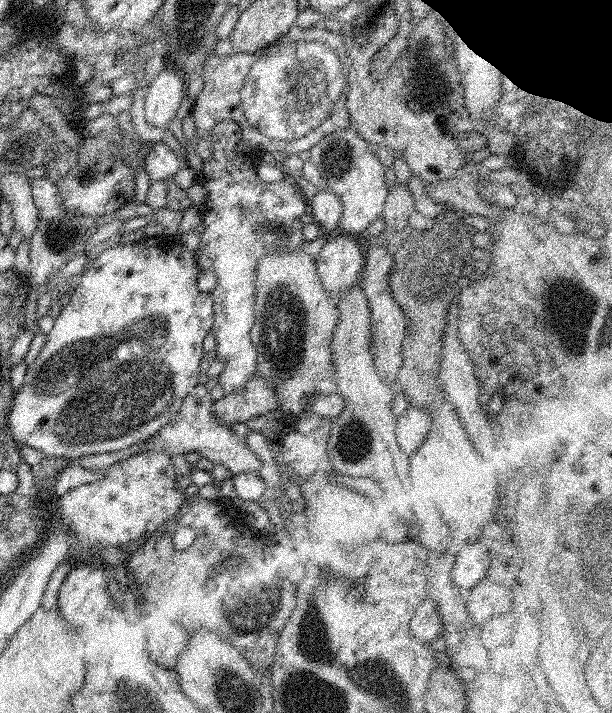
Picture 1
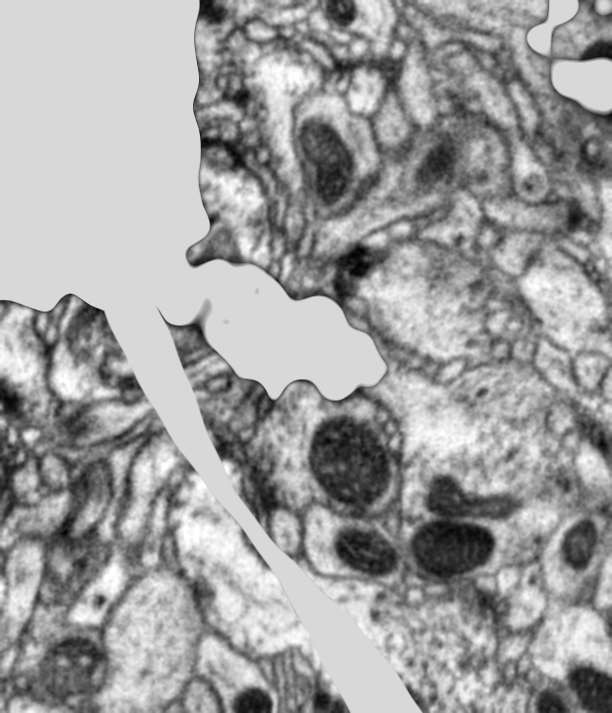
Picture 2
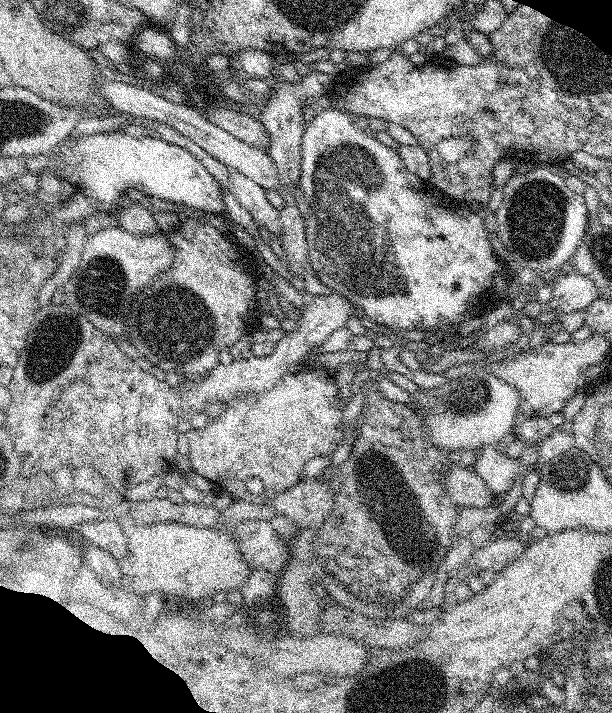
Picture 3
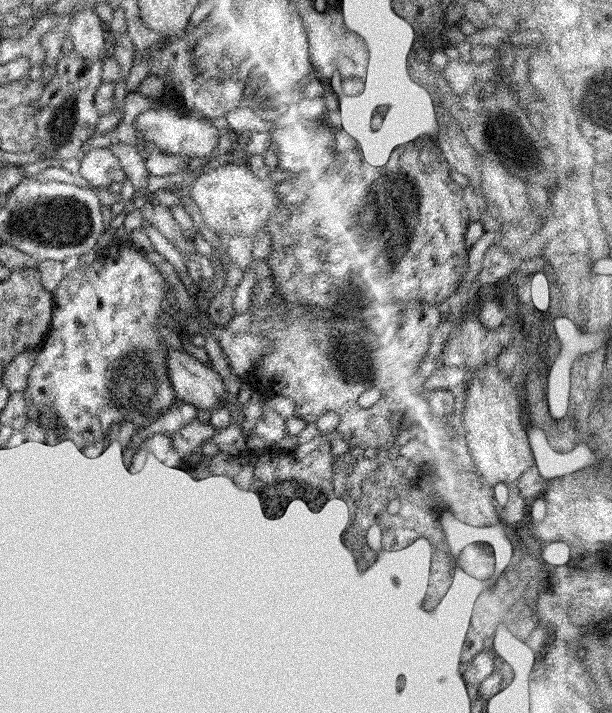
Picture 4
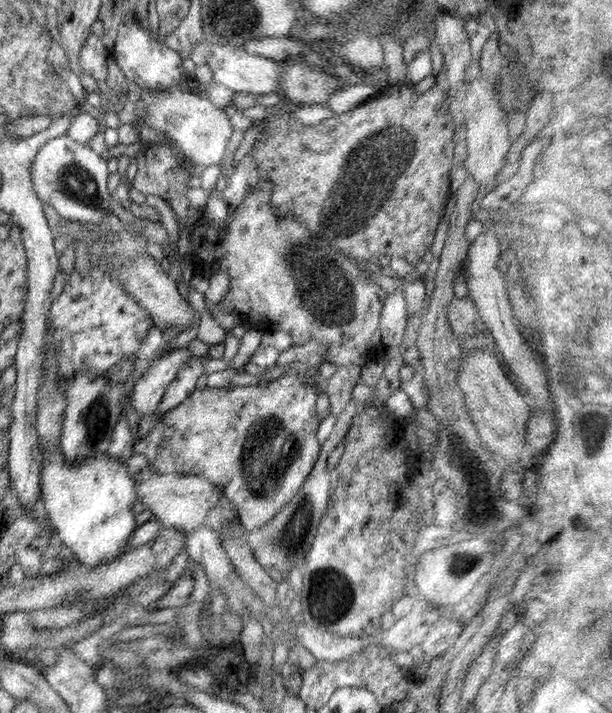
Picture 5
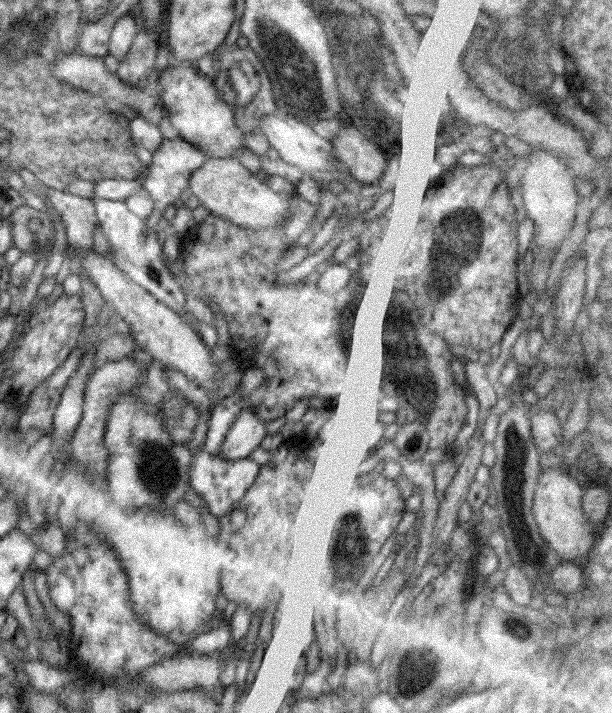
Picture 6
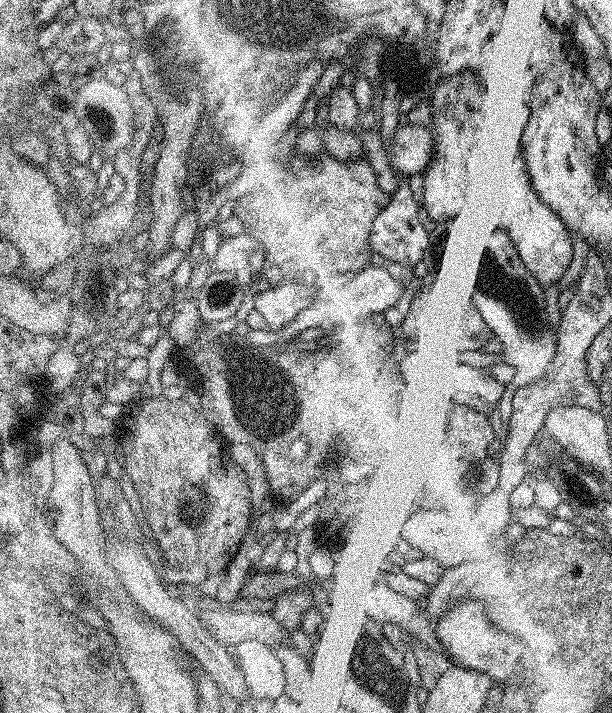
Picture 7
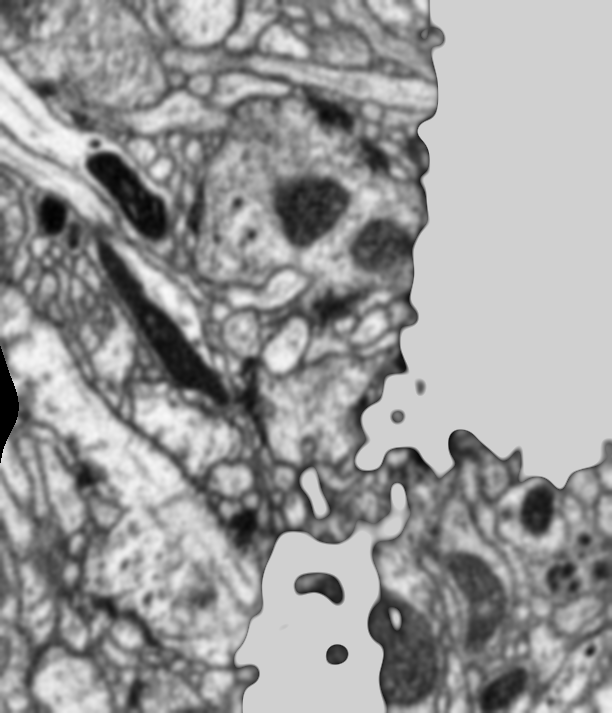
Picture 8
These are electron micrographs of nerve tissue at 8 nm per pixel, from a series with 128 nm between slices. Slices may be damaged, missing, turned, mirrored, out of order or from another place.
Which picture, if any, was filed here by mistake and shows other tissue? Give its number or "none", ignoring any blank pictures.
none

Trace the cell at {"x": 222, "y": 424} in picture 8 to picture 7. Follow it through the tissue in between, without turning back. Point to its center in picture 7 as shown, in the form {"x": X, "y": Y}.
{"x": 463, "y": 177}

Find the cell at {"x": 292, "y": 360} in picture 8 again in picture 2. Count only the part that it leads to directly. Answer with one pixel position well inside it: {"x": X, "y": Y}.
{"x": 167, "y": 451}

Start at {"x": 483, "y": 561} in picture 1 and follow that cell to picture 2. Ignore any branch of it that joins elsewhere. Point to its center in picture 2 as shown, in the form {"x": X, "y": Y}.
{"x": 591, "y": 366}

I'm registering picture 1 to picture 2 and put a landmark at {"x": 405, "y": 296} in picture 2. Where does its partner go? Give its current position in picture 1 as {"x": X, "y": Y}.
{"x": 318, "y": 460}

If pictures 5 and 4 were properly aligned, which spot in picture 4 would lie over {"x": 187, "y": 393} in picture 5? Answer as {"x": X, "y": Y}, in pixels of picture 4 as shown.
{"x": 196, "y": 454}

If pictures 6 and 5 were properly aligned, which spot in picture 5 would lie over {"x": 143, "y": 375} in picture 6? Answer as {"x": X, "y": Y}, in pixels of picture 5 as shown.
{"x": 94, "y": 307}

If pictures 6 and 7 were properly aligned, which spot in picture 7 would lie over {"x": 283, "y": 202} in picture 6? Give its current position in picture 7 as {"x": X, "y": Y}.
{"x": 347, "y": 526}

